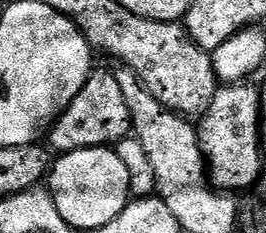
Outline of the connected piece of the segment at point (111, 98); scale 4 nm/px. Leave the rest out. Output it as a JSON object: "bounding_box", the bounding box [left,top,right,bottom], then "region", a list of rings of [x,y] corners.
{"bounding_box":[49,69,132,155],"region":[[[92,69],[91,75],[85,80],[85,84],[81,88],[81,92],[77,92],[77,96],[67,105],[66,110],[55,119],[49,130],[49,138],[51,134],[52,151],[58,152],[60,155],[68,154],[74,150],[88,150],[89,148],[97,148],[98,146],[114,147],[123,138],[128,137],[132,133],[131,129],[131,113],[129,112],[129,104],[125,100],[125,96],[121,93],[121,88],[117,85],[114,73],[109,69],[99,70]]]}

